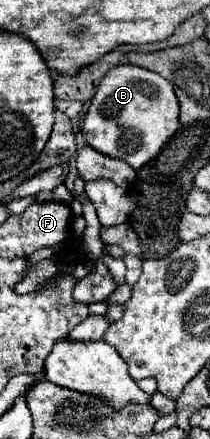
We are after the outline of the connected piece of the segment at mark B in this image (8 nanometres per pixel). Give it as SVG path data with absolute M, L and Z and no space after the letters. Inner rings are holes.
M120 63L102 79L86 113L82 133L86 143L96 151L122 159L138 169L160 153L178 127L178 99L172 85L154 71Z

